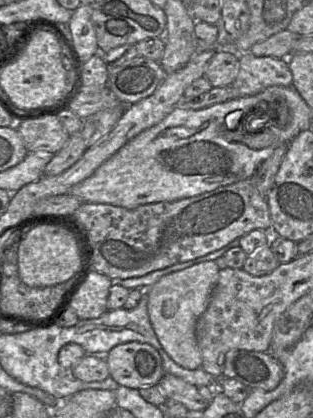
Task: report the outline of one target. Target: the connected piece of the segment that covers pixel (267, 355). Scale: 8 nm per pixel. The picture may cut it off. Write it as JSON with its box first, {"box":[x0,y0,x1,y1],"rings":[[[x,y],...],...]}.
{"box":[223,349,284,391],"rings":[[[232,349],[225,355],[223,377],[236,379],[249,388],[270,391],[283,379],[284,368],[270,352]]]}

